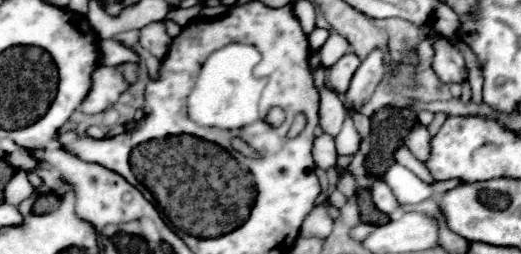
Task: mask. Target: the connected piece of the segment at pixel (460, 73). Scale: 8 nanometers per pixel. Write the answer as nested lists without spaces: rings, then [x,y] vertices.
[[[428,19],[426,25],[422,27],[422,31],[428,35],[428,37],[438,37],[432,47],[434,47],[434,61],[432,61],[432,69],[436,71],[436,75],[440,77],[442,83],[460,83],[468,77],[468,71],[466,71],[466,65],[464,65],[464,57],[462,53],[458,51],[458,47],[448,41],[446,37],[438,35],[434,29],[434,19]]]

